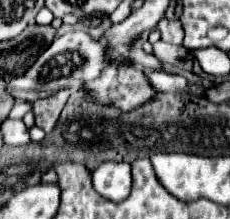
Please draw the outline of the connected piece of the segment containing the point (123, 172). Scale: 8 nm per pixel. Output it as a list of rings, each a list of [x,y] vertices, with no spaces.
[[[103,163],[91,173],[93,189],[107,201],[123,201],[131,189],[131,165],[129,163]]]

